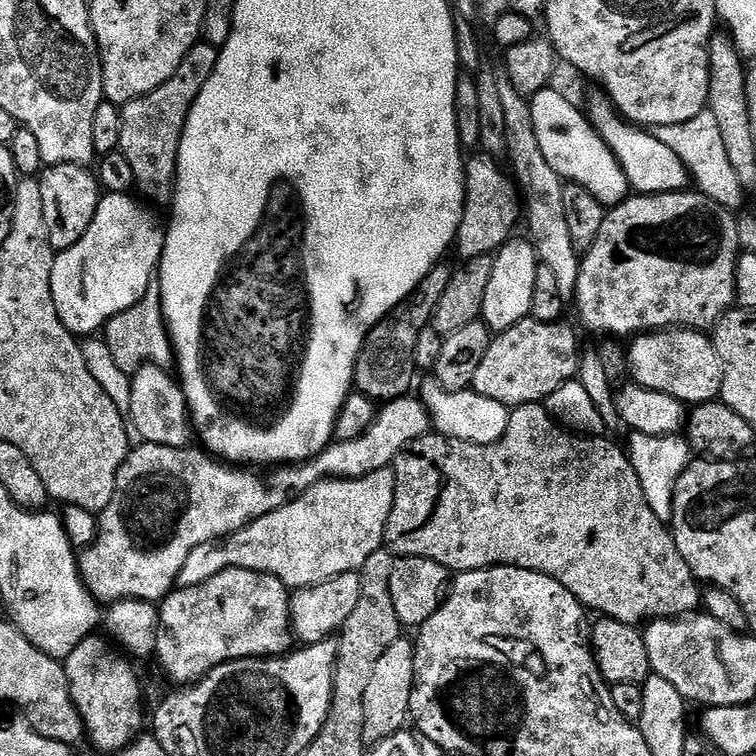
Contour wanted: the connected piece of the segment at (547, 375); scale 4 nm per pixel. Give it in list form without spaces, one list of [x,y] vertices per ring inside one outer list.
[[[527,318],[504,332],[495,333],[486,358],[482,358],[478,370],[474,370],[471,391],[513,409],[520,404],[547,401],[554,390],[571,385],[580,370],[582,347],[575,330],[564,323],[547,324]]]

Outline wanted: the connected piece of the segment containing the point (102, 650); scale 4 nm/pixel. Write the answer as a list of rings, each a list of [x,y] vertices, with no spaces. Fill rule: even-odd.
[[[93,634],[88,636],[66,656],[63,665],[64,673],[67,675],[71,698],[76,709],[79,710],[85,724],[85,731],[89,741],[102,752],[118,754],[127,745],[141,735],[143,724],[146,724],[146,712],[142,708],[142,690],[138,676],[130,664],[132,663],[125,655],[122,655],[105,637]]]

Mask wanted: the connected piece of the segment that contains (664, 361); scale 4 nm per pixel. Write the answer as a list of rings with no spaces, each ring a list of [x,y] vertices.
[[[690,328],[646,332],[635,337],[631,344],[627,349],[630,376],[641,388],[670,394],[688,406],[705,404],[719,397],[724,367],[705,333]]]

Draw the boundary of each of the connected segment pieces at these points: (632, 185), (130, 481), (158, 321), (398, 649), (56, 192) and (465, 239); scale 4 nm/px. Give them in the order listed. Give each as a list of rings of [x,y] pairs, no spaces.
[[[592,100],[586,107],[586,115],[596,127],[596,132],[606,142],[606,146],[618,158],[628,179],[628,187],[633,193],[653,196],[659,192],[682,192],[689,187],[690,173],[687,165],[651,131],[645,130],[625,119],[614,110],[611,100]]]
[[[409,394],[400,397],[399,400],[387,401],[377,411],[376,420],[362,435],[353,440],[336,440],[329,444],[326,450],[322,450],[312,460],[306,460],[299,466],[280,466],[275,470],[268,470],[263,476],[263,471],[253,470],[248,466],[233,466],[215,456],[211,452],[205,450],[200,446],[189,446],[187,448],[175,448],[174,446],[158,446],[157,444],[146,444],[143,442],[137,443],[129,451],[126,462],[122,462],[120,473],[118,474],[118,482],[114,490],[114,498],[110,498],[110,506],[106,506],[104,512],[99,513],[98,519],[100,522],[100,533],[98,538],[90,547],[83,549],[79,553],[78,559],[80,562],[80,576],[84,579],[84,585],[87,586],[93,598],[101,605],[111,606],[120,600],[151,600],[153,602],[163,601],[164,597],[169,592],[177,587],[180,579],[180,571],[182,566],[186,566],[186,558],[190,558],[190,553],[198,550],[198,546],[208,544],[211,540],[222,540],[225,536],[233,536],[238,530],[242,530],[250,522],[254,522],[258,518],[262,518],[266,514],[270,514],[274,510],[278,510],[282,506],[286,506],[291,500],[297,500],[306,490],[310,490],[314,485],[320,484],[323,480],[338,479],[338,480],[353,480],[359,476],[365,476],[371,472],[377,472],[383,468],[395,465],[396,457],[407,448],[410,442],[414,442],[418,438],[429,435],[430,432],[430,417],[428,408],[424,401],[417,398],[415,395]]]
[[[153,278],[146,294],[142,294],[140,301],[130,310],[122,310],[102,329],[102,339],[106,346],[110,346],[110,355],[123,372],[129,374],[137,372],[147,364],[153,364],[165,370],[171,369],[174,364],[172,338],[168,335],[168,325],[164,322],[164,307],[160,301],[160,281]]]
[[[407,638],[395,640],[387,648],[386,654],[378,658],[378,663],[374,665],[374,675],[366,685],[366,699],[362,702],[362,714],[364,715],[364,739],[369,745],[377,744],[394,734],[405,731],[412,710],[410,698],[415,677],[415,643]]]
[[[53,164],[39,177],[42,190],[42,214],[46,218],[46,234],[53,253],[64,252],[86,234],[100,205],[102,187],[97,173],[82,164]]]
[[[476,155],[480,156],[473,160],[471,157],[464,169],[464,213],[454,241],[454,252],[460,255],[461,261],[497,253],[517,231],[516,219],[522,216],[522,204],[513,177],[496,165],[499,164],[497,157]]]

